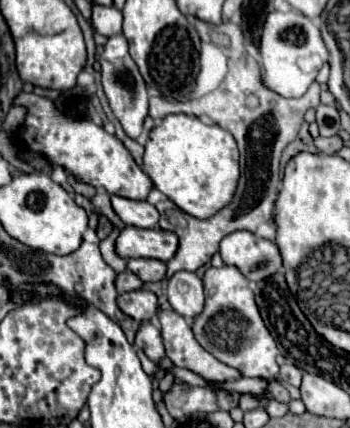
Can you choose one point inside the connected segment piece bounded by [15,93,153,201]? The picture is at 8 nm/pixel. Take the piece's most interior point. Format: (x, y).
(87, 151)

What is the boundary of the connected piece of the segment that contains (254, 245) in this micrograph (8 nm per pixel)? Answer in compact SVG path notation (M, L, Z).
M233 231L221 243L225 265L237 267L249 281L263 281L281 269L279 247L269 239L259 239L249 231Z

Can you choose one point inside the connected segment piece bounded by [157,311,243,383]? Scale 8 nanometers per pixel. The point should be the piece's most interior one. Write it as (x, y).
(181, 347)

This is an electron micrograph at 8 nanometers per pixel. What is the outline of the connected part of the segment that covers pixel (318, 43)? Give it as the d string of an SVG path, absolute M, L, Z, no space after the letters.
M295 9L287 13L279 13L279 11L267 13L261 41L259 41L259 53L263 63L263 71L261 71L263 85L283 97L301 97L315 81L317 71L329 57L321 31L313 25L311 19L307 19L303 13Z

